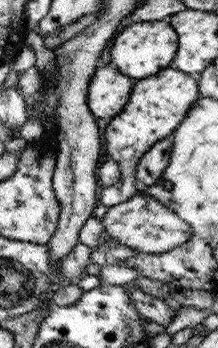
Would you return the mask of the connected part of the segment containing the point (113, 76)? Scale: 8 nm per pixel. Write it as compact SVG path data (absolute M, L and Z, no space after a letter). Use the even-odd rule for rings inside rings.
M100 64L88 86L87 104L96 118L112 119L129 102L133 80L109 65Z

